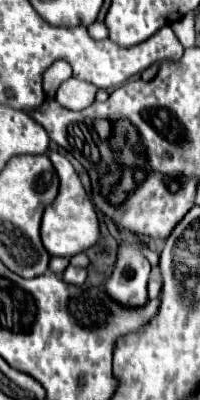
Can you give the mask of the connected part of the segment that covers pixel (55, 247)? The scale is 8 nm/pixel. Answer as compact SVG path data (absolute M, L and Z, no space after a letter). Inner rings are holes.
M58 151L49 153L51 163L57 169L57 175L61 179L61 187L59 187L59 195L55 199L53 205L49 205L43 213L43 221L41 221L41 239L45 249L51 255L61 255L61 257L73 257L77 253L87 251L89 247L93 247L99 237L101 237L101 229L99 229L99 217L95 211L95 205L89 201L73 165L63 157Z

